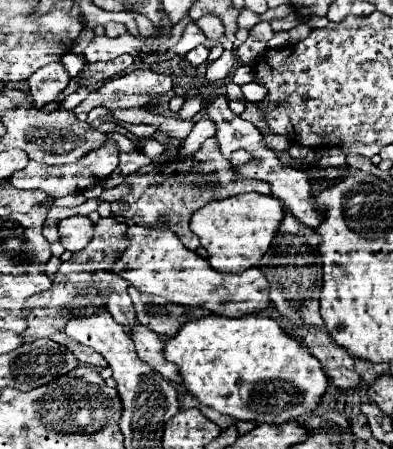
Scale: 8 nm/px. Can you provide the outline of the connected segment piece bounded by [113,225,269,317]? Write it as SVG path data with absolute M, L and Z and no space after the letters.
M131 225L127 229L129 247L113 263L113 271L145 295L159 295L177 305L199 305L225 317L243 317L269 305L269 283L259 267L239 275L215 271L207 259L185 249L171 229Z

